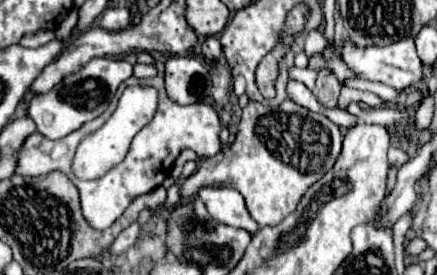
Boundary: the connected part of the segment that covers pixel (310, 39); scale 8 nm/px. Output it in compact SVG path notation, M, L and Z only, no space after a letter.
M319 30L317 32L309 32L309 36L305 40L305 52L307 52L307 56L319 54L323 48L325 48L325 36Z

